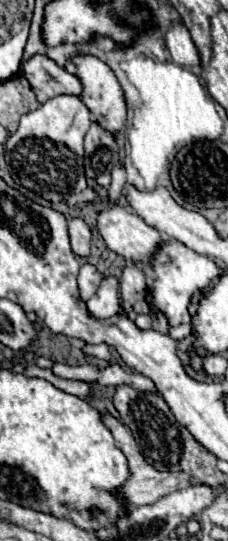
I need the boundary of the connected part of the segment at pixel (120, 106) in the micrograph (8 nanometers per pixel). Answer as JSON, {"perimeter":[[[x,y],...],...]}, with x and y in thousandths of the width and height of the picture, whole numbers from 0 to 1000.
{"perimeter":[[[333,104],[325,118],[368,159],[360,189],[456,240],[518,251],[553,233],[561,192],[500,133],[412,104]]]}

